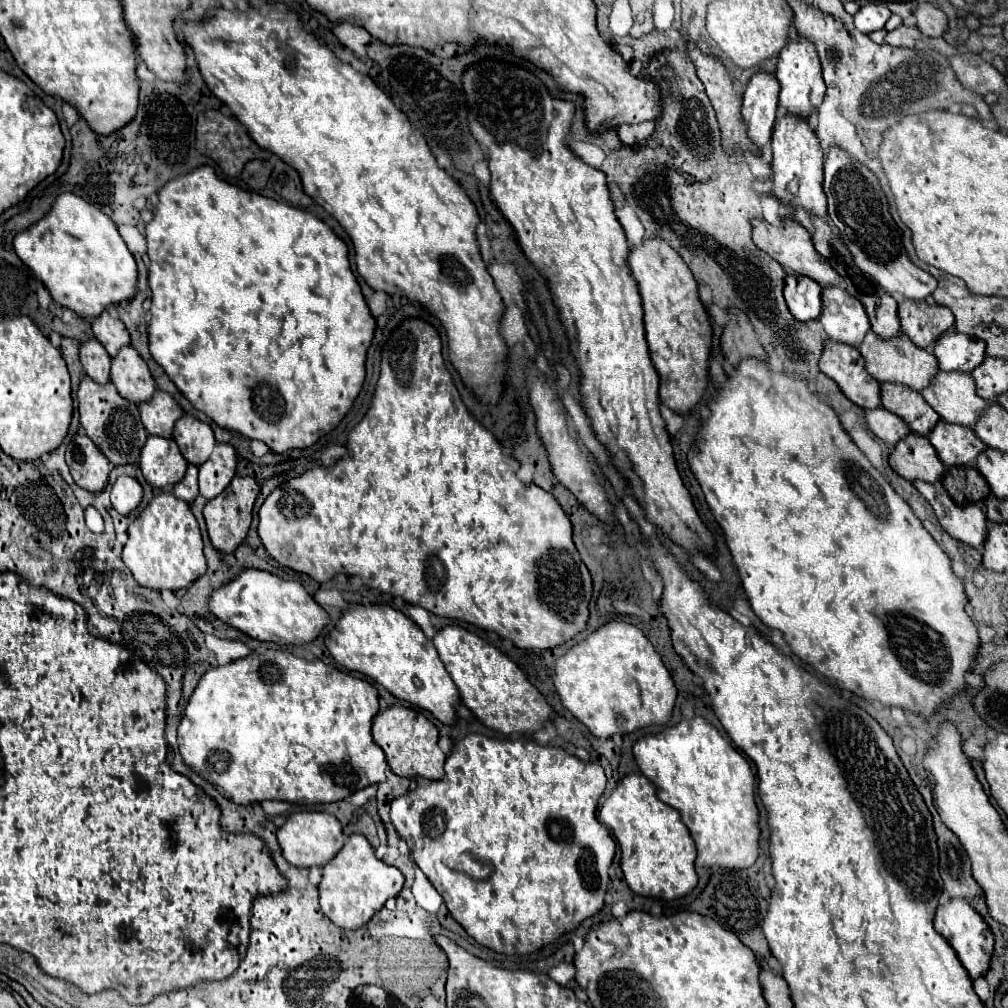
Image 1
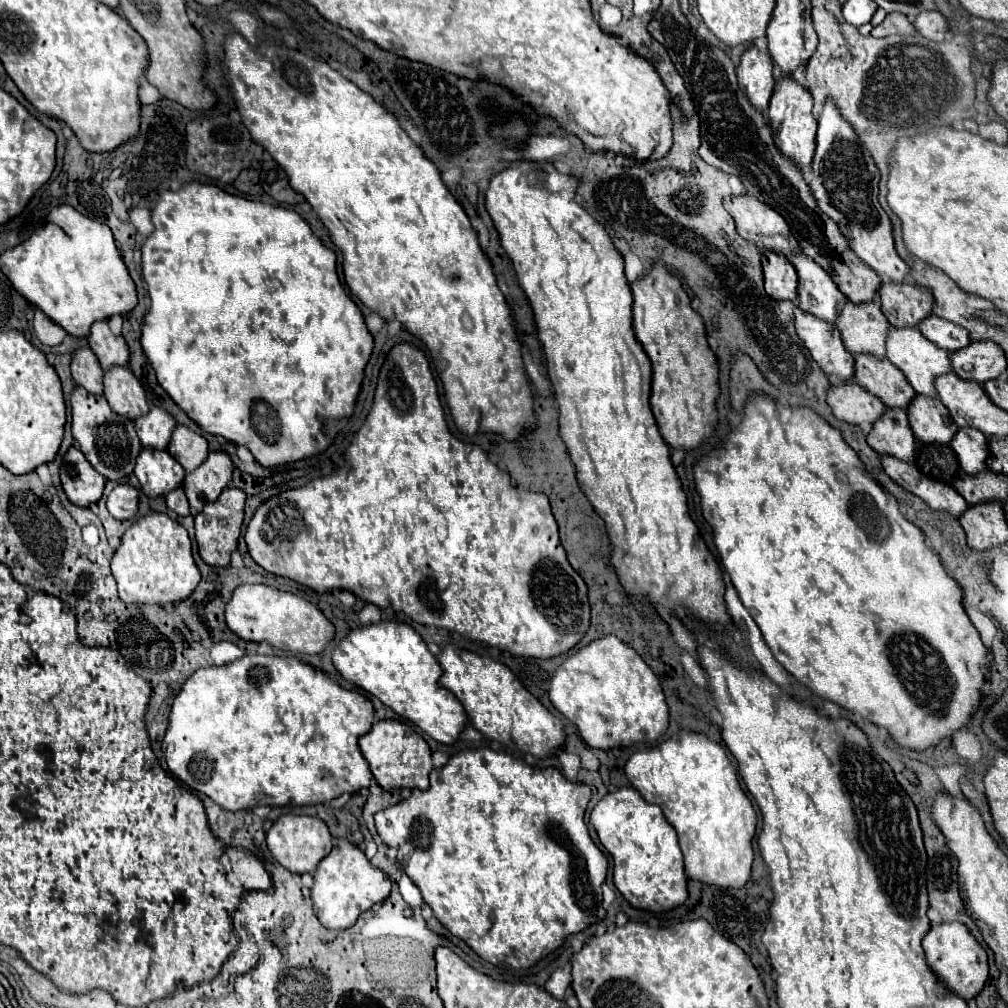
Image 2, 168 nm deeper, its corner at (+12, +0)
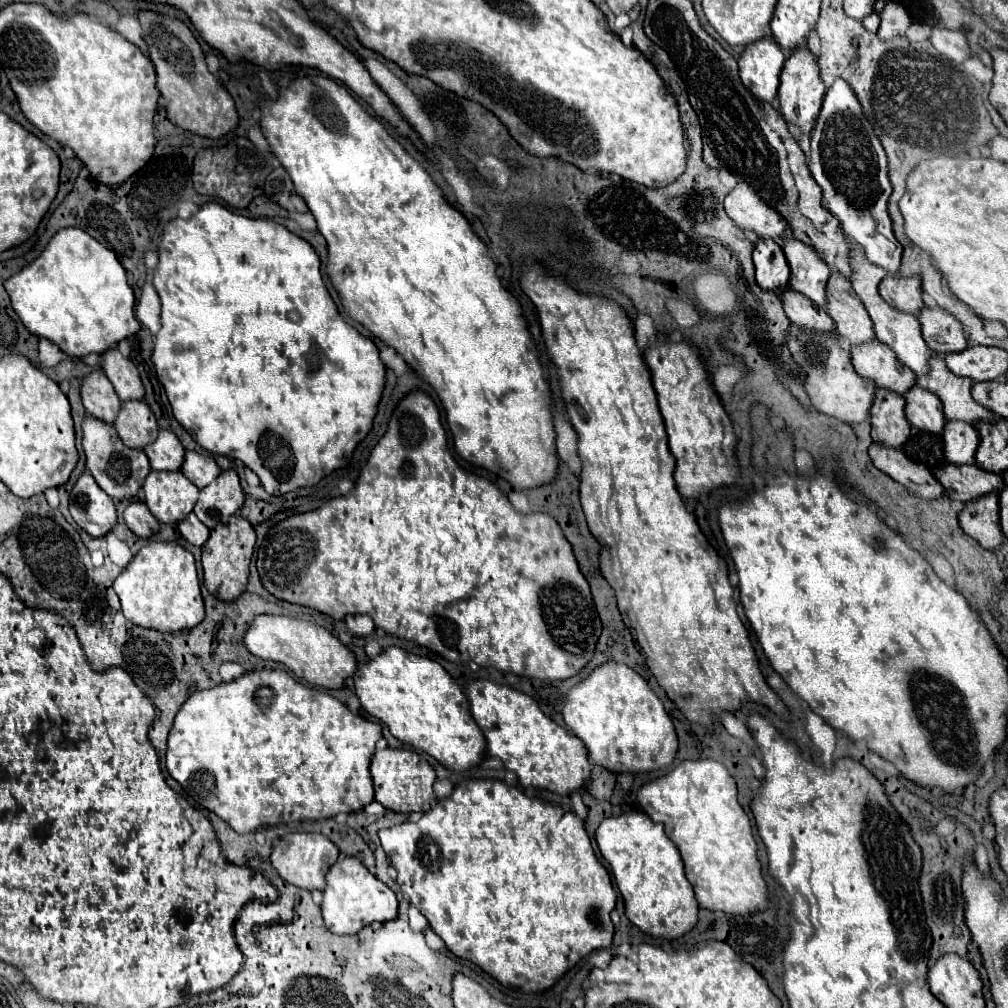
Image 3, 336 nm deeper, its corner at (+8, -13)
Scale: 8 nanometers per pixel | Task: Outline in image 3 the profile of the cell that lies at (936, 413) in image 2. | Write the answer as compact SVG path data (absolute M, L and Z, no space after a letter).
M912 387L906 399L906 419L924 433L940 435L946 427L946 419L942 413L942 403L936 395L922 387Z

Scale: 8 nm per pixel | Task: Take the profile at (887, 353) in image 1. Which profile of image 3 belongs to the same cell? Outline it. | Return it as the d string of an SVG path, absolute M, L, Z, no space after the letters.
M836 273L828 279L828 315L834 319L838 335L850 345L864 345L876 339L874 325L864 303L852 289L850 281Z

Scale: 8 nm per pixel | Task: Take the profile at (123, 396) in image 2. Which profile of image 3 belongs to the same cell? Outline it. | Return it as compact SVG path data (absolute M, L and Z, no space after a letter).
M124 401L114 421L114 427L124 445L136 449L152 443L158 433L156 417L144 401Z

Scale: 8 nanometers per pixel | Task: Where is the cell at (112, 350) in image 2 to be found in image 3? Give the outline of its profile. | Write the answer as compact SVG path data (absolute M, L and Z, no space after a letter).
M116 347L106 349L102 353L102 371L110 379L122 401L144 397L144 387L136 365L130 357L124 357Z

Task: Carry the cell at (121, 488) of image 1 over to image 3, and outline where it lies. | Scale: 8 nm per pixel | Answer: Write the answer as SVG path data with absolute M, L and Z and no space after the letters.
M134 501L124 509L124 523L138 537L150 537L158 531L158 519L148 511L142 501Z

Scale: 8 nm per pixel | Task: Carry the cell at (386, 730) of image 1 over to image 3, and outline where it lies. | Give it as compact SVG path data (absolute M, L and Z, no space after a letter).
M376 749L372 763L370 763L370 773L374 779L374 799L384 805L390 811L396 813L412 813L412 811L428 811L430 801L434 799L434 767L424 759L424 755L410 751L410 749Z

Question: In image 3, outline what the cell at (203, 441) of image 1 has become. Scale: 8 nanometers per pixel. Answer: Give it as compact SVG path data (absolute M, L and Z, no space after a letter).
M186 451L180 471L198 489L206 487L212 479L216 479L220 475L220 467L216 465L216 461L212 457L208 457L208 455L202 455L202 453L196 453L196 451Z

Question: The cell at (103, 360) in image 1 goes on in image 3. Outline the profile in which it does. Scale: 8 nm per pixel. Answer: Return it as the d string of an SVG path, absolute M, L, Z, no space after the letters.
M92 371L82 379L80 395L88 415L92 413L92 417L114 423L120 411L120 399L116 391L112 391L112 383L108 383L108 377L102 371Z

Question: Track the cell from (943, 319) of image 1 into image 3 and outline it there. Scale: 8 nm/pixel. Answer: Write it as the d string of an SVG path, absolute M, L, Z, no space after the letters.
M884 277L884 283L880 283L880 295L886 303L890 303L894 309L910 315L918 315L924 309L922 301L922 283L920 277Z

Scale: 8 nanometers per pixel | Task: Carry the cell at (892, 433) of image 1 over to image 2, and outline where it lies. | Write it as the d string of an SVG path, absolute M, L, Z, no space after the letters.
M854 380L832 384L826 394L826 402L838 420L850 424L862 424L862 422L872 424L880 418L880 414L886 408L880 402L880 398L868 394L868 390L862 390L862 386L858 386Z

